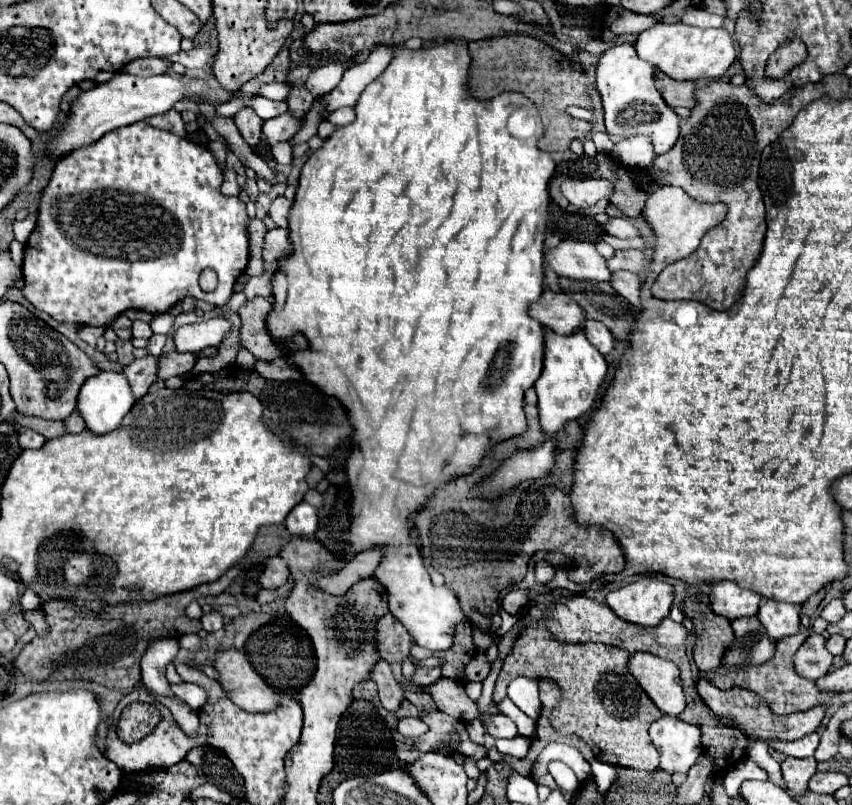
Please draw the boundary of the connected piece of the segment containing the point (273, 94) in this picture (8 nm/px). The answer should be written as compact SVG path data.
M265 83L265 85L261 85L257 95L273 99L273 101L287 101L289 89L291 89L289 83Z

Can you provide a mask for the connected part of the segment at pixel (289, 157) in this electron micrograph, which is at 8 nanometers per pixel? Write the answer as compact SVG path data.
M277 143L271 147L273 151L273 157L277 163L283 163L283 165L291 165L293 161L293 147L289 143Z

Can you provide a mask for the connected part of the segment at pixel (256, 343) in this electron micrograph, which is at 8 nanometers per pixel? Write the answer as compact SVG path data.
M263 297L245 301L245 305L239 309L239 317L241 317L239 343L247 351L251 351L255 359L263 359L263 361L271 361L283 355L283 349L277 343L273 343L265 327L265 317L269 311L271 311L271 303Z

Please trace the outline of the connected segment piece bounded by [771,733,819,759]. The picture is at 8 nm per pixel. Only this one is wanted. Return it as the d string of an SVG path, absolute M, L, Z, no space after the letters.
M809 733L801 739L795 739L795 741L789 741L789 743L773 743L771 741L771 747L787 757L797 757L797 759L805 759L805 757L811 757L815 753L819 745L819 733Z

